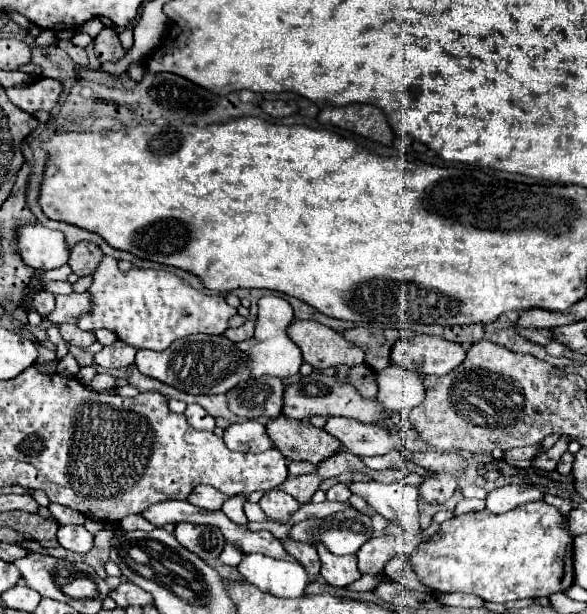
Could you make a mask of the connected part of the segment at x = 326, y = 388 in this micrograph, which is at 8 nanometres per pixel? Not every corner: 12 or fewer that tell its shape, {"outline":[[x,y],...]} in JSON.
{"outline":[[311,373],[283,391],[283,415],[379,423],[377,399]]}

